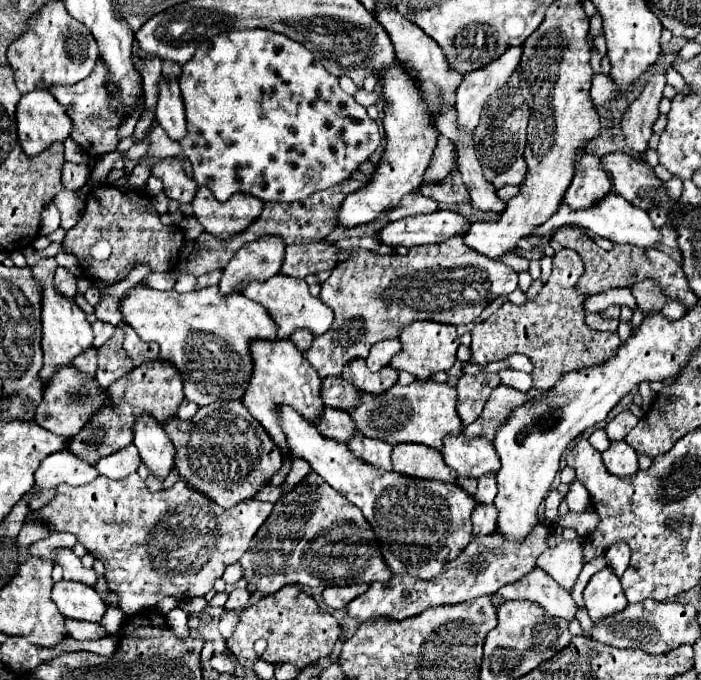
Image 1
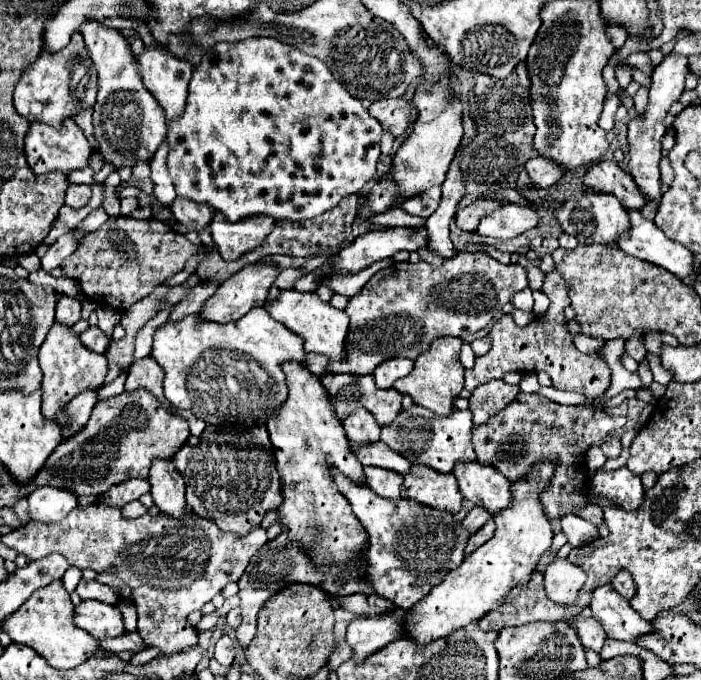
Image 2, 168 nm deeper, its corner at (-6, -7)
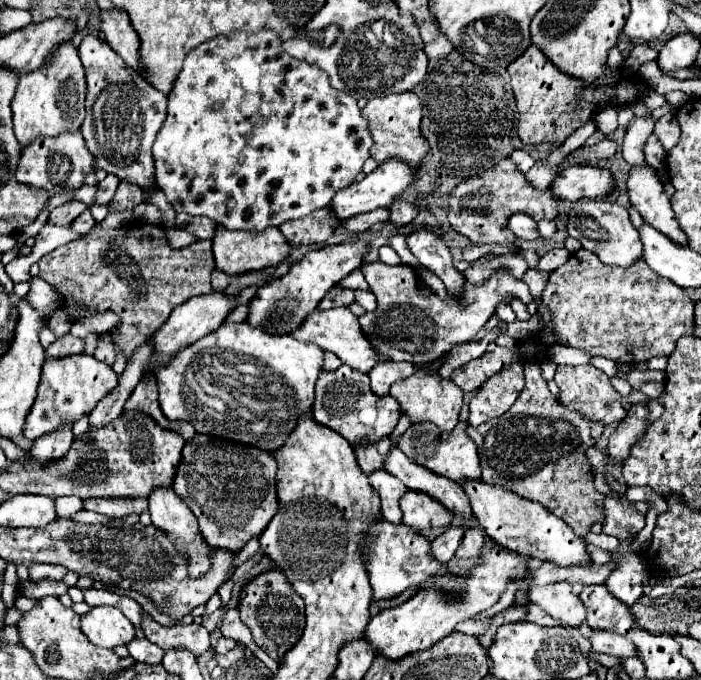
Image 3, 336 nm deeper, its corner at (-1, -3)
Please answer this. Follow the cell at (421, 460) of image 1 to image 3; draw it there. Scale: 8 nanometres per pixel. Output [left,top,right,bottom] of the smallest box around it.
[401,490,453,534]

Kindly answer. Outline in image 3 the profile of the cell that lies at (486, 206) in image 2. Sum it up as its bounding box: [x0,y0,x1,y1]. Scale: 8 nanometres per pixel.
[449,158,559,246]

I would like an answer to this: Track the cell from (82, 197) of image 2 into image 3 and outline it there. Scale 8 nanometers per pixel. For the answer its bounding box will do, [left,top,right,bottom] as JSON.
[49,200,87,226]

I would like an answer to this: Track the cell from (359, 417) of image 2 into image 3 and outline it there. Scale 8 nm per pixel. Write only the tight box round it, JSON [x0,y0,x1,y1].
[355,438,391,474]

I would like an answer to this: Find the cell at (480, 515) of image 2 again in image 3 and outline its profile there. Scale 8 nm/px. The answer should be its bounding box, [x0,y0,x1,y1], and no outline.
[429,526,465,564]

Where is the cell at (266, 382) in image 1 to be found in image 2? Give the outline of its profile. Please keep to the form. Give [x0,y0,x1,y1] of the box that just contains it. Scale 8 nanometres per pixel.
[266,362,368,572]

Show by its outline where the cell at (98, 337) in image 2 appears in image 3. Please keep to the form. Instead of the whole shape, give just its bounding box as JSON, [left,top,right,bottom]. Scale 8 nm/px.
[45,334,83,358]

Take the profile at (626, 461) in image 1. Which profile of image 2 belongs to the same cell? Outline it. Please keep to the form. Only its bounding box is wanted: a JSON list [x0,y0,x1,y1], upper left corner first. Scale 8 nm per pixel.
[592,466,644,510]

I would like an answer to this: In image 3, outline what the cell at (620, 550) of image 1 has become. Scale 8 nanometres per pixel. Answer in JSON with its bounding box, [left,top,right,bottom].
[605,552,649,606]

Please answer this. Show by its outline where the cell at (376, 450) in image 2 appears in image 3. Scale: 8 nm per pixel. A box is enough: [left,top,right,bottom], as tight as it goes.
[385,448,473,520]

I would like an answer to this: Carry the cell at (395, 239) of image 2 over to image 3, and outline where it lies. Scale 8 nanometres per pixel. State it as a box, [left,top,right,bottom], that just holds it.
[247,240,367,336]

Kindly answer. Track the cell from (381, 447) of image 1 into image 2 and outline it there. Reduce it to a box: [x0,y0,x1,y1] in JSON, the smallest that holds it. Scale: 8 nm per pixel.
[364,466,402,498]

